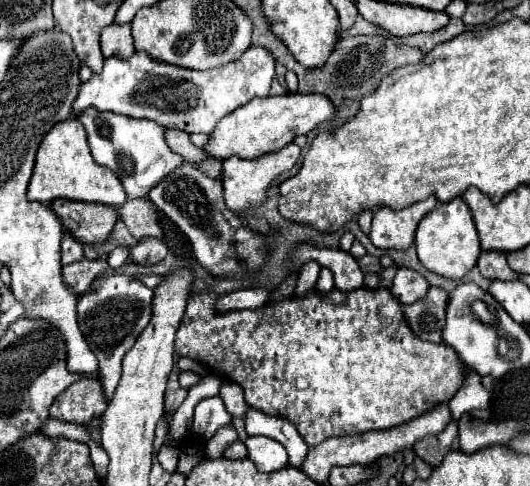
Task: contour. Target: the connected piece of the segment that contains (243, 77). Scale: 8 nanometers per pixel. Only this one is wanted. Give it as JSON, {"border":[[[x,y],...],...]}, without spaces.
{"border":[[[250,47],[236,61],[214,69],[196,71],[170,63],[154,61],[148,53],[138,51],[128,59],[104,59],[100,75],[92,75],[80,85],[72,111],[80,113],[88,107],[112,111],[136,119],[152,119],[166,129],[182,129],[186,133],[212,133],[222,117],[246,105],[254,97],[268,97],[276,75],[274,57],[264,47]]]}

